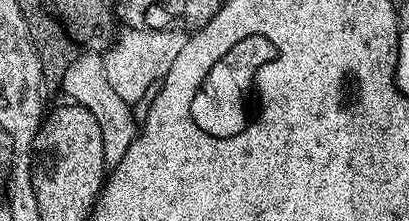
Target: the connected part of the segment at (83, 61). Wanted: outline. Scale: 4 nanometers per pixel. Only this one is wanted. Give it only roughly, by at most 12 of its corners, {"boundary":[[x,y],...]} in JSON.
{"boundary":[[101,55],[79,57],[60,90],[99,121],[106,164],[123,161],[139,119],[107,81]]}

